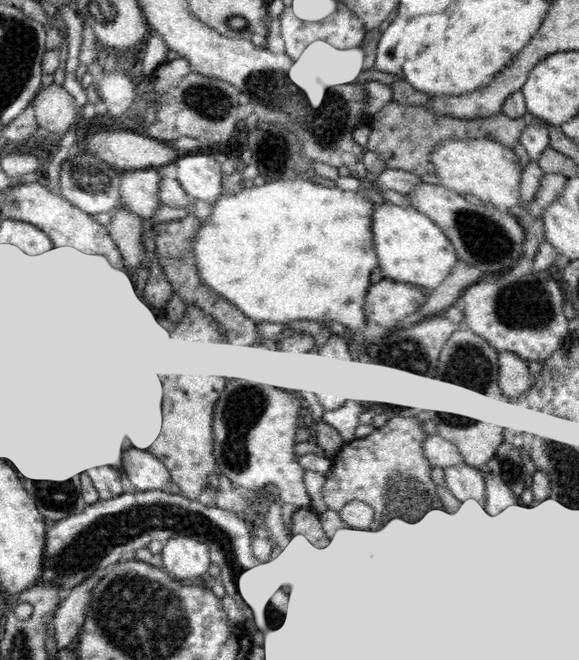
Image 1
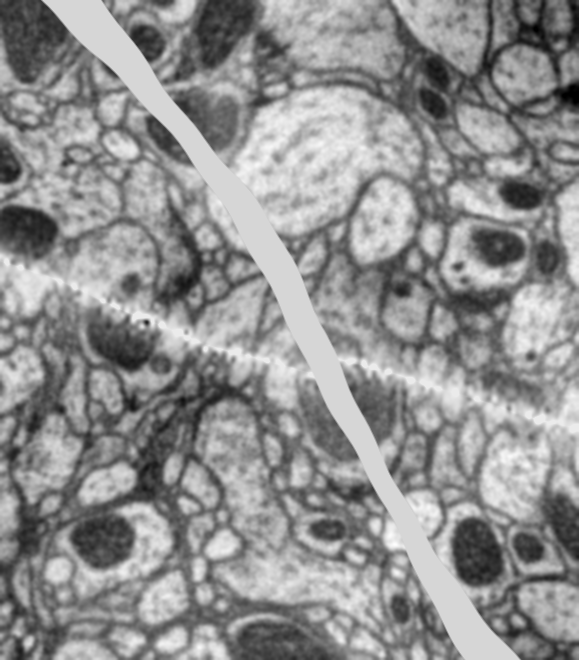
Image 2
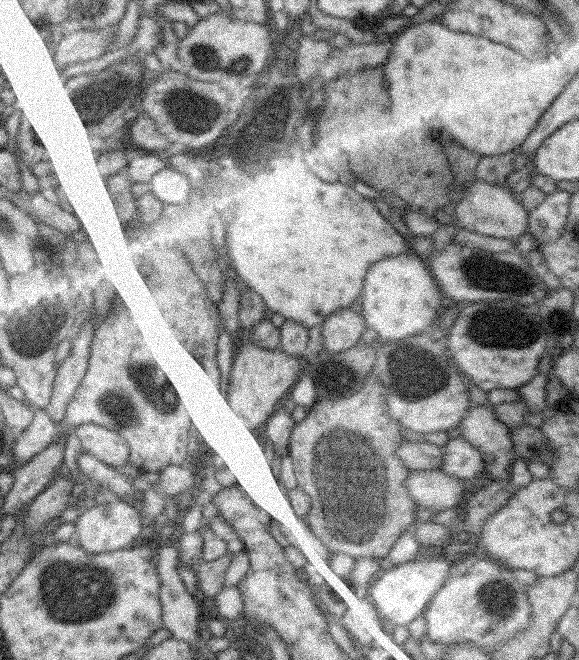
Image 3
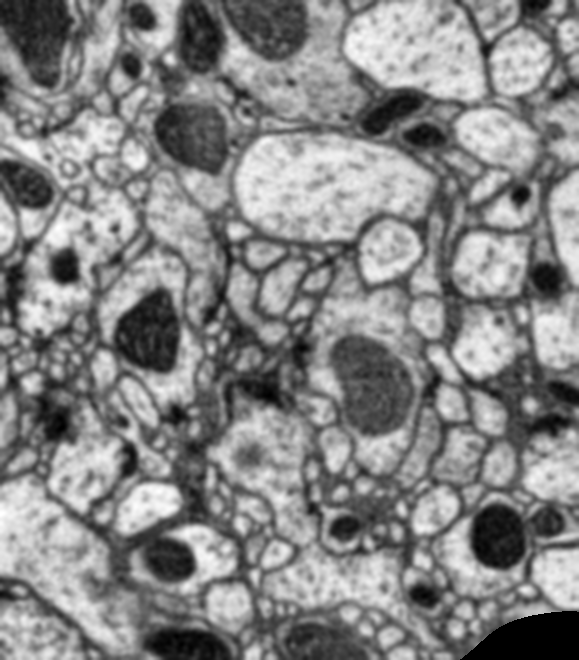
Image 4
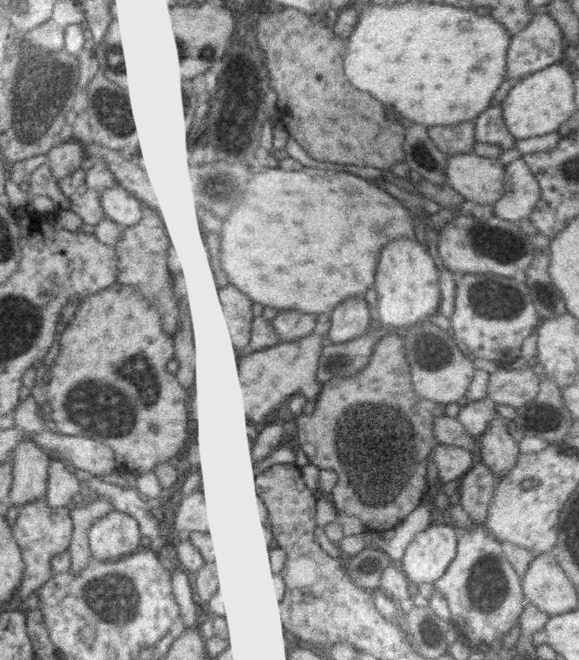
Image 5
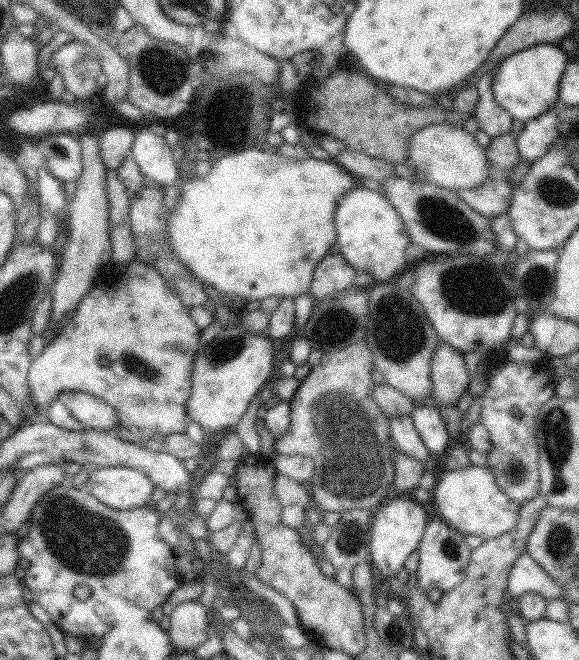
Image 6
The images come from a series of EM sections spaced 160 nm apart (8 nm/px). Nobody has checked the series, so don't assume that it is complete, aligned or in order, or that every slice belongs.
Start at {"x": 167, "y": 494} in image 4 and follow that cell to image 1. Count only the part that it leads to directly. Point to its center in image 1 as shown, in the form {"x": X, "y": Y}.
{"x": 183, "y": 558}

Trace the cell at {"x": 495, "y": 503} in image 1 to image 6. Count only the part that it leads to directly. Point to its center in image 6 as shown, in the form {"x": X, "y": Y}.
{"x": 428, "y": 424}

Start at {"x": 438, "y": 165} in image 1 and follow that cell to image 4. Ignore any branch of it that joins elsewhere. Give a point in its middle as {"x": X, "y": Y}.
{"x": 497, "y": 138}

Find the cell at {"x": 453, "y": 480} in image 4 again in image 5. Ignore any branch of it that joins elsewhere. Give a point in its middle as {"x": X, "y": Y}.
{"x": 480, "y": 485}

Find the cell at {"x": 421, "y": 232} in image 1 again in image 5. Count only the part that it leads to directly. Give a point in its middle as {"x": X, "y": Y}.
{"x": 409, "y": 287}

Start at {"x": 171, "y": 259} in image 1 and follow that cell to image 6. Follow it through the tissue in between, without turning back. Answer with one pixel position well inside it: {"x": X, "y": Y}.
{"x": 150, "y": 218}

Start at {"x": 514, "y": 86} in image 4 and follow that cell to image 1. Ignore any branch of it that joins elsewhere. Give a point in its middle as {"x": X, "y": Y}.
{"x": 560, "y": 85}

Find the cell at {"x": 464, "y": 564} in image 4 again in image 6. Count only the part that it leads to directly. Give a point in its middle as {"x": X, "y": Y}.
{"x": 444, "y": 560}

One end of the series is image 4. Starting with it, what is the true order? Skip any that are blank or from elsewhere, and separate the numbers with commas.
4, 2, 5, 3, 6, 1

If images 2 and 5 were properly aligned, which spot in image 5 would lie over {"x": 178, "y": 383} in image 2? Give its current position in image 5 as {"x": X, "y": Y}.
{"x": 178, "y": 447}

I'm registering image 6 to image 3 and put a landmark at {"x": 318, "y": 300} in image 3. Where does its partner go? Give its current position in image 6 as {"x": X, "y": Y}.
{"x": 302, "y": 266}

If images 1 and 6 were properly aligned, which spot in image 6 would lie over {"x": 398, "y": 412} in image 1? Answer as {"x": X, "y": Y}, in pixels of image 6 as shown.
{"x": 339, "y": 346}

